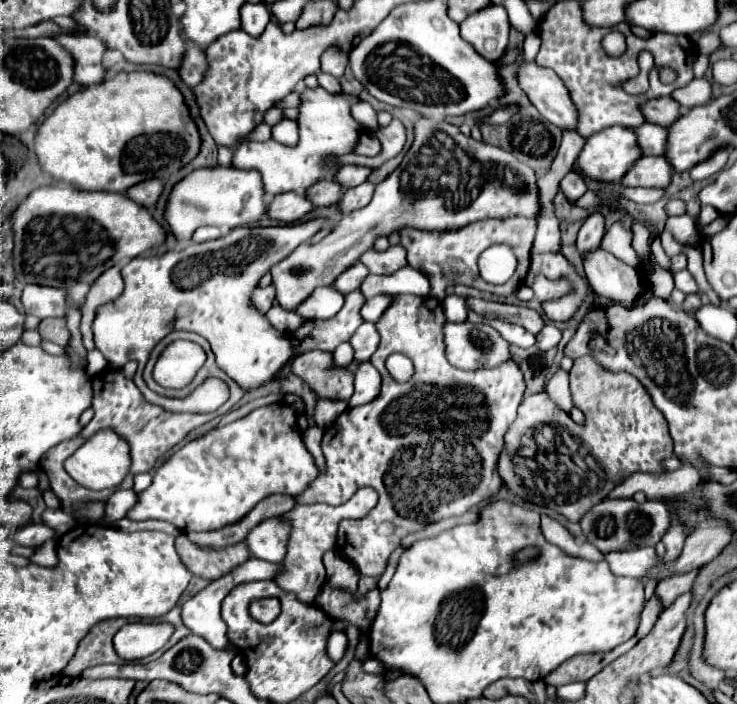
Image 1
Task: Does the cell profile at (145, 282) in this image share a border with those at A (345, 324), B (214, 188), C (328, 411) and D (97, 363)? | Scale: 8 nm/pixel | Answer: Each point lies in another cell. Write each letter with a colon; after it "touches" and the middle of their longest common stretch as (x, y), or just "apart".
A: touches (290, 355)
B: touches (245, 225)
C: apart
D: touches (103, 355)

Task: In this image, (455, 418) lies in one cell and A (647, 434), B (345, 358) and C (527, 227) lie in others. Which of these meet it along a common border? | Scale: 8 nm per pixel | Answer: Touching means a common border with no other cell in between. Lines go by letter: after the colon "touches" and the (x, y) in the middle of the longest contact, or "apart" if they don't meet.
A: touches (502, 441)
B: apart
C: touches (435, 298)

